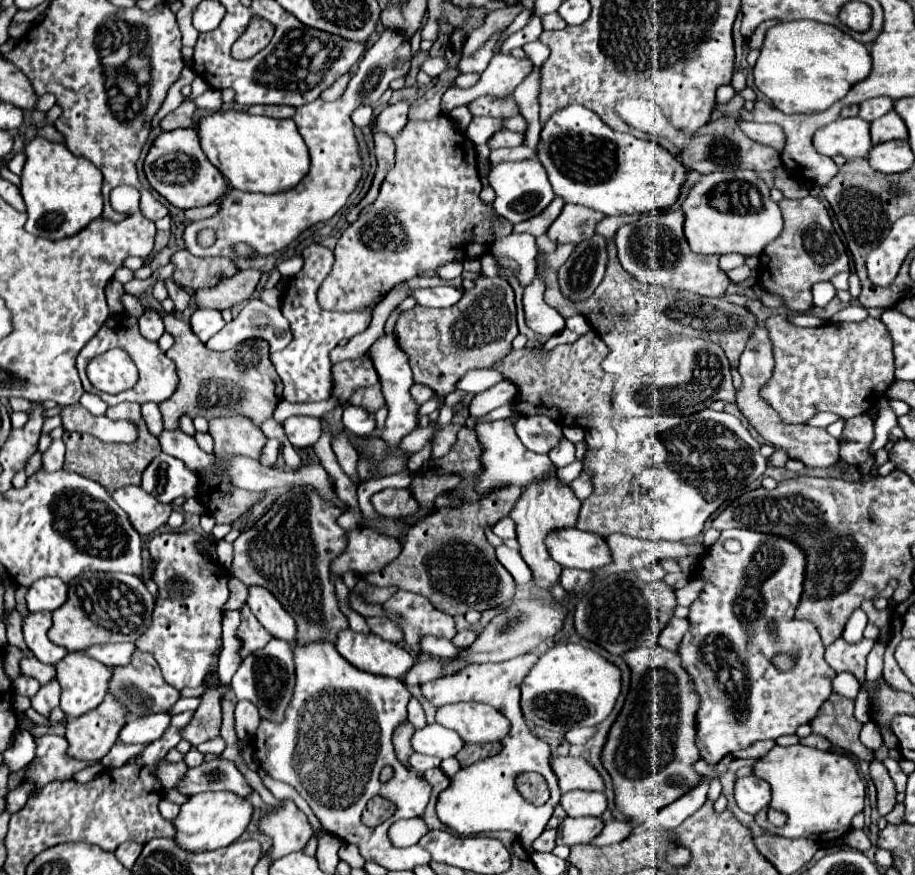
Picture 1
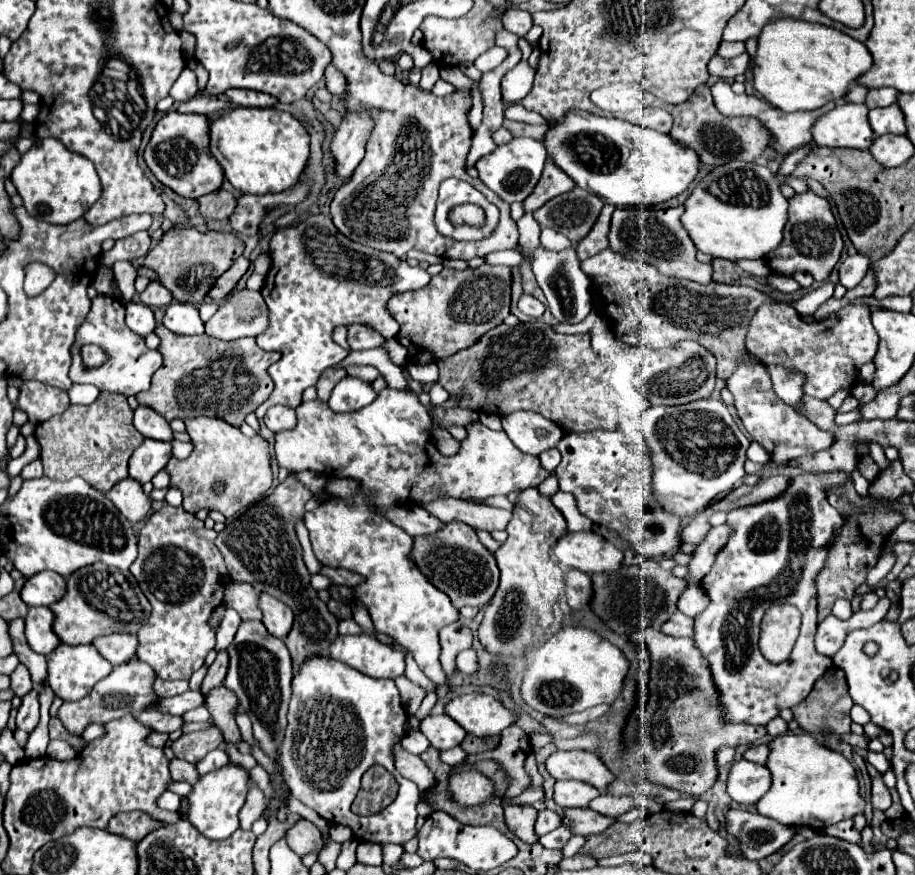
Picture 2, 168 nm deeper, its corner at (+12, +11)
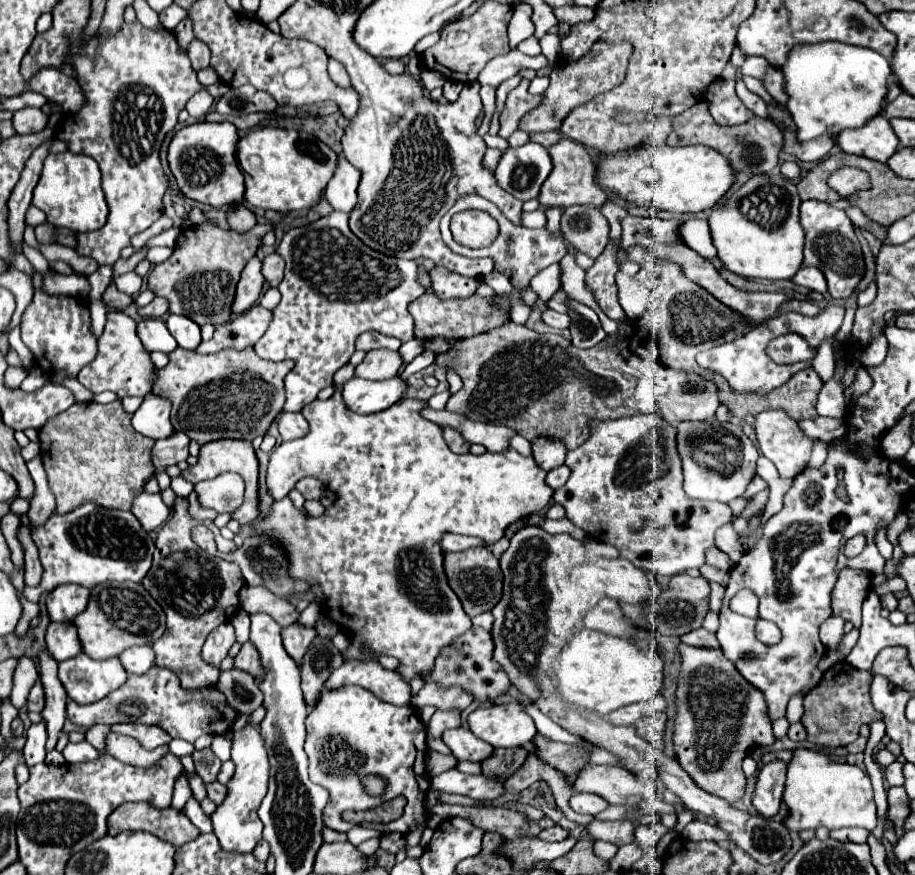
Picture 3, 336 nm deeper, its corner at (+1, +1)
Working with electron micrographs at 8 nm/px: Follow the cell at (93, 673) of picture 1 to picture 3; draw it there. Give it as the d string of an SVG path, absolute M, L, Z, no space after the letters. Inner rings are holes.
M84 652L60 662L58 678L66 694L78 704L92 704L126 682L126 670L118 658L92 660Z

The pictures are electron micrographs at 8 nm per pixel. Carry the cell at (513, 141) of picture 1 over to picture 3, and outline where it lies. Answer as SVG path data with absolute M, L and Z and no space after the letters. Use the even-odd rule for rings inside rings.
M538 132L538 134L530 134L530 140L542 144L544 148L550 148L554 142L560 140L560 134L558 132Z

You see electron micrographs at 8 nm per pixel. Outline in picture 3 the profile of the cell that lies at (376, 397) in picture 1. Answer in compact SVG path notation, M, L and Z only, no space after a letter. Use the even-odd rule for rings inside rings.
M372 350L356 366L356 376L358 378L366 378L366 380L394 378L398 374L400 364L402 364L402 358L400 358L398 352L392 352L392 350Z

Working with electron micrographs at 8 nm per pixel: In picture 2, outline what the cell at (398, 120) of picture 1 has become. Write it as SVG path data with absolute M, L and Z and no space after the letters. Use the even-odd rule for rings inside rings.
M349 116L337 128L329 150L335 160L335 174L341 180L347 180L353 170L359 166L365 154L365 136L369 134L369 120L363 116Z

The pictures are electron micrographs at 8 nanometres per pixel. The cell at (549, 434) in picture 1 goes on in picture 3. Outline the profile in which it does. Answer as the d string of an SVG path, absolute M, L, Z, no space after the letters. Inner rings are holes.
M536 438L536 442L532 442L532 456L534 462L542 468L542 470L552 470L560 464L564 464L566 458L566 446L564 442L556 442L556 438Z

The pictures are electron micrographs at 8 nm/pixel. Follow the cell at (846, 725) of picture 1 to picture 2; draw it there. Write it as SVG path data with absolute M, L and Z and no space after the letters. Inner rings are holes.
M831 666L813 686L811 694L797 706L793 706L793 716L799 722L799 726L809 734L847 734L851 726L849 710L853 706L853 700L847 692L847 680L845 672L841 668Z

